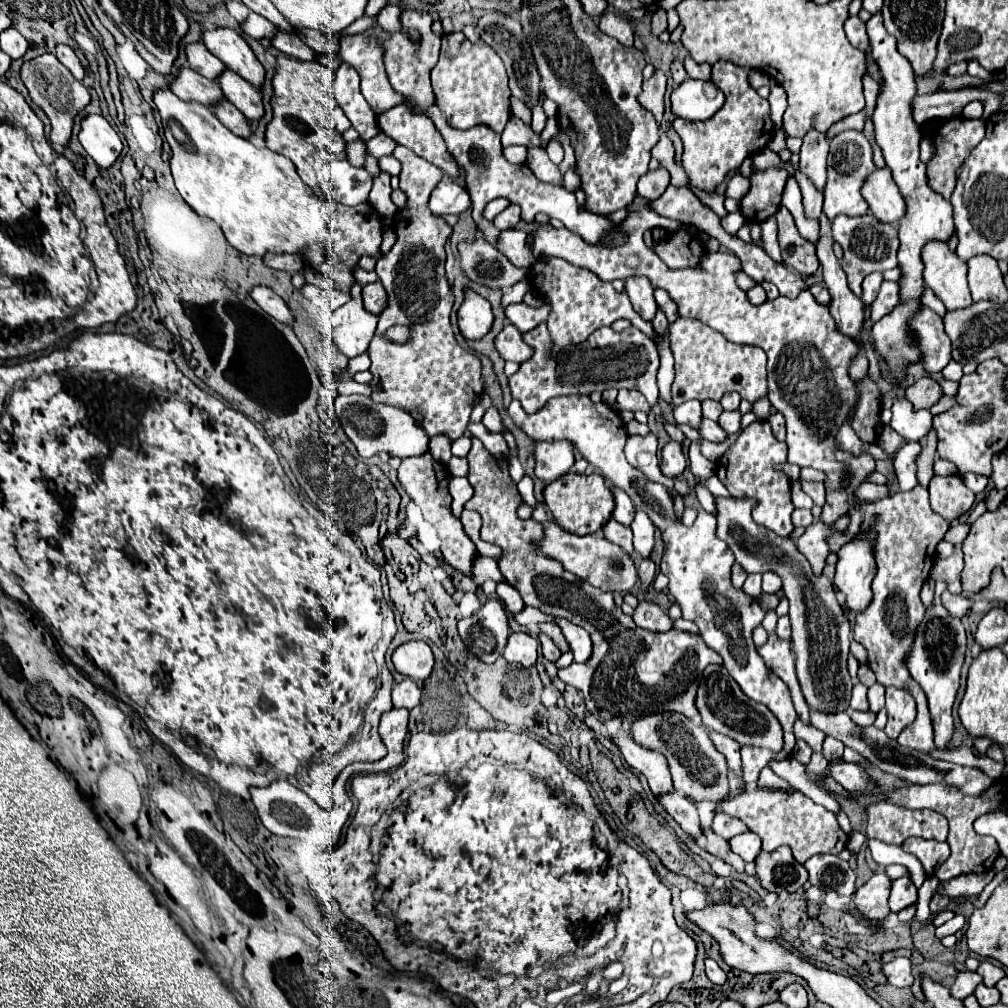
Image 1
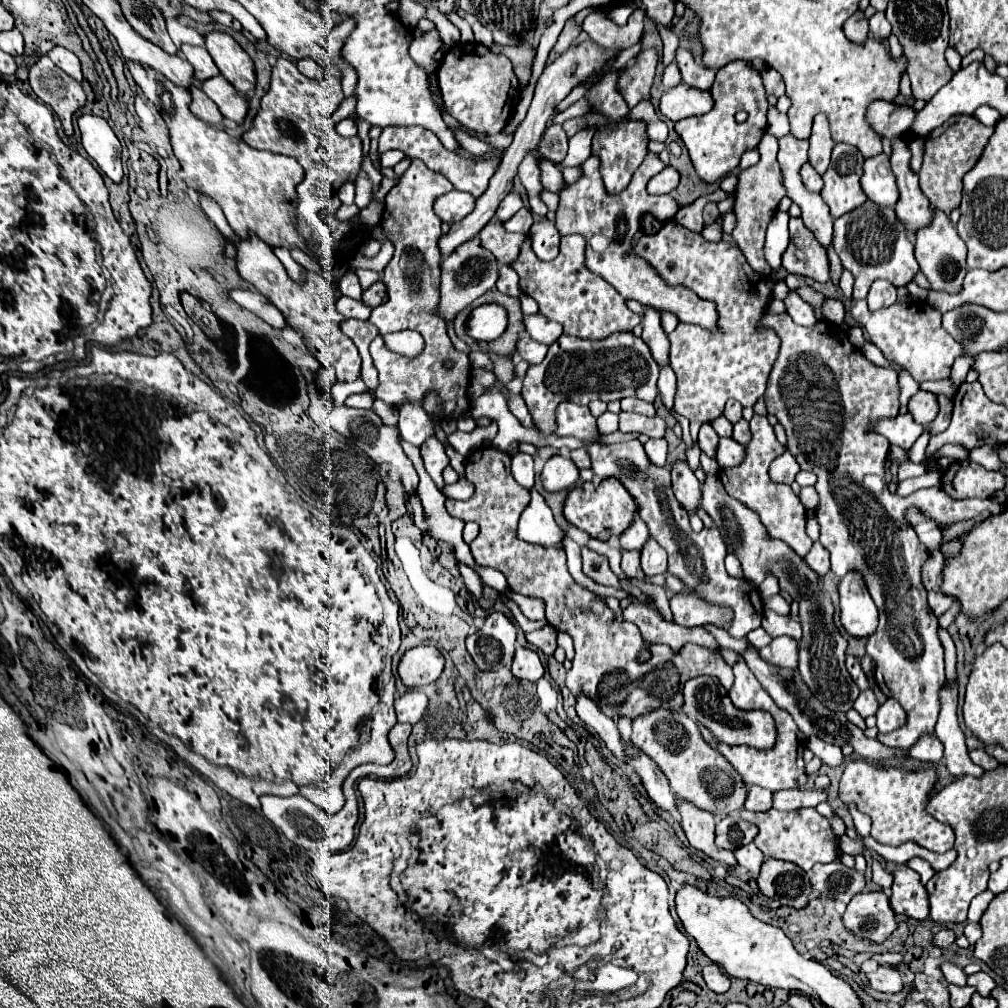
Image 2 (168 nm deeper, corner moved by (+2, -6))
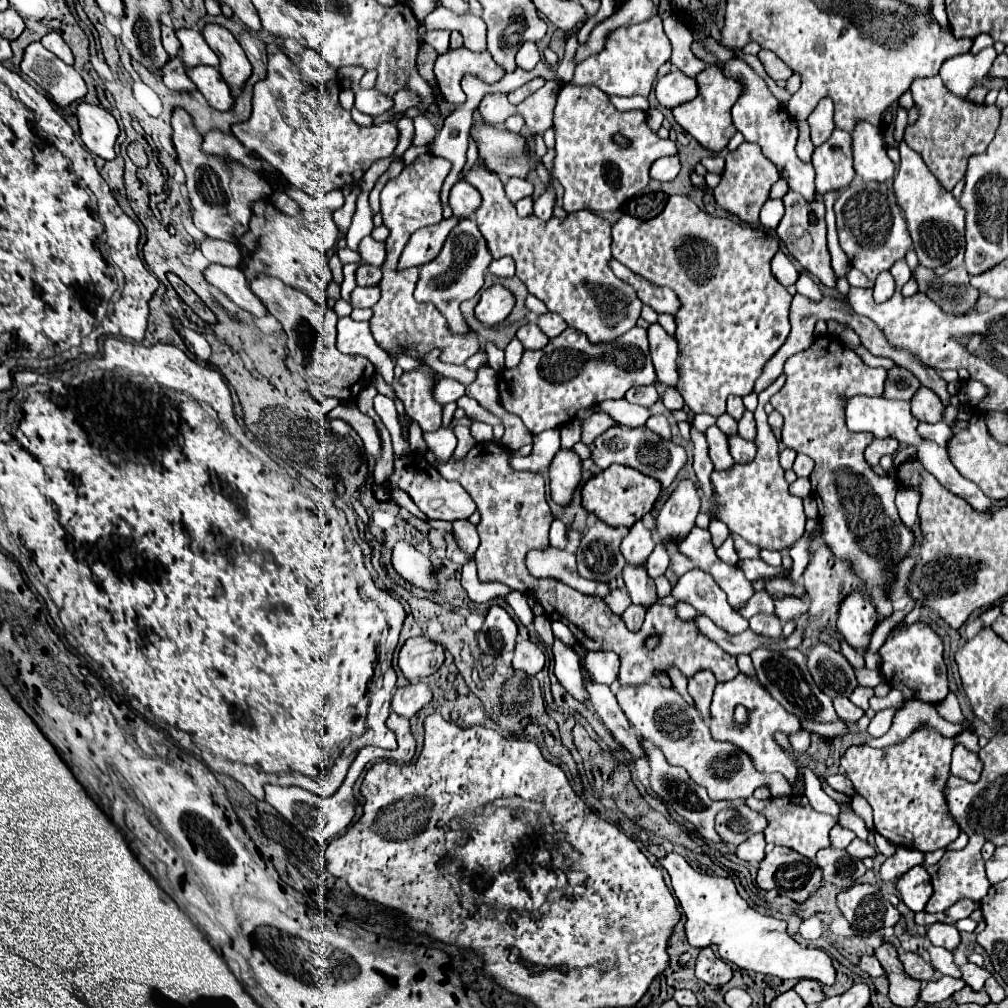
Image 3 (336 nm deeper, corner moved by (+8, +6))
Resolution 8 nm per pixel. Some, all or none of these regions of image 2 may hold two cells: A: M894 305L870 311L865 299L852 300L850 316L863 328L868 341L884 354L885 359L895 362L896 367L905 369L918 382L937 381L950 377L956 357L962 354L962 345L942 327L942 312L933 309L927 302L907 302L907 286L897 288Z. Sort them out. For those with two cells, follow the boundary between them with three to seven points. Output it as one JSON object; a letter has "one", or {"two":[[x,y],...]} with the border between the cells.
{"A":"one"}

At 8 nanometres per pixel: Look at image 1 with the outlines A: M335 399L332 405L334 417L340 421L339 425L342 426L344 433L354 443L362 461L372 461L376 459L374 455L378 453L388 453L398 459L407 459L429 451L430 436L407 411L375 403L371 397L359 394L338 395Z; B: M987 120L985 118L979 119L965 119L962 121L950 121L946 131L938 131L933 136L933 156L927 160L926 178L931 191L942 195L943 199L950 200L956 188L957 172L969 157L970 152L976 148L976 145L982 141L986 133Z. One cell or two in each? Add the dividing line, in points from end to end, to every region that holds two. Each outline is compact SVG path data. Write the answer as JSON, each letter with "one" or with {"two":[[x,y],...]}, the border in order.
{"A":"one","B":"one"}

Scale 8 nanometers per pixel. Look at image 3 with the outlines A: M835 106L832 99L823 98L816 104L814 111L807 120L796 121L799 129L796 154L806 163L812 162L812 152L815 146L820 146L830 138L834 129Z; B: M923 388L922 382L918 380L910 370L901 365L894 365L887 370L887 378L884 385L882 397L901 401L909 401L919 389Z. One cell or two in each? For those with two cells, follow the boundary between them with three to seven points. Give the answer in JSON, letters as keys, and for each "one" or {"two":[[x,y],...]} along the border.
{"A":{"two":[[807,119],[810,140],[814,146]]},"B":"one"}

